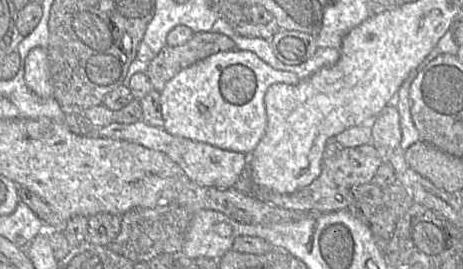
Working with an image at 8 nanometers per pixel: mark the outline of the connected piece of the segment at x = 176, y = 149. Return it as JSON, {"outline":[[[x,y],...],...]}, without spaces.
{"outline":[[[142,120],[133,124],[113,122],[108,126],[95,128],[95,133],[87,136],[101,136],[141,145],[147,149],[166,154],[184,171],[193,183],[217,189],[234,189],[240,175],[247,168],[247,155],[222,150],[206,143],[192,141],[167,133],[163,128],[147,125]]]}

